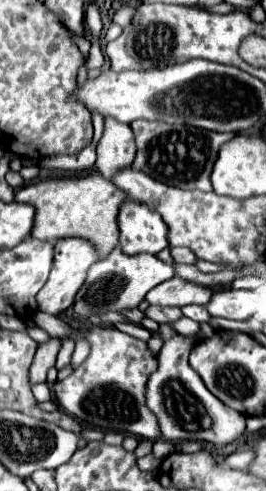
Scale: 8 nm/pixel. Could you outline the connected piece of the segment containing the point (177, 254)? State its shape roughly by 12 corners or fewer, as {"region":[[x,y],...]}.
{"region":[[169,247],[177,263],[193,265],[197,257],[187,247]]}

